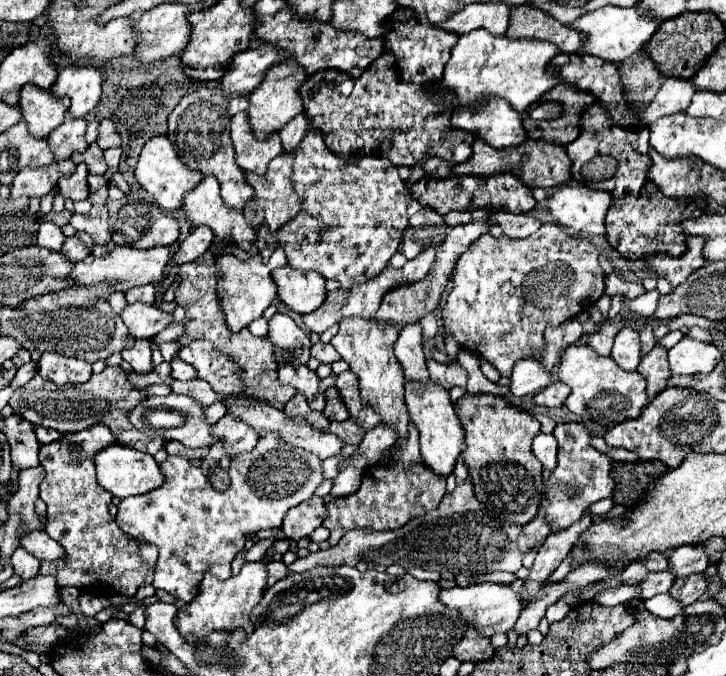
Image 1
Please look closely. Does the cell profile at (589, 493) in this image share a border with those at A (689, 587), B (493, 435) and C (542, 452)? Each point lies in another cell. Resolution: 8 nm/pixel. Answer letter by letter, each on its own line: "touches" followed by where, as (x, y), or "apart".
A: apart
B: touches (542, 496)
C: touches (556, 451)

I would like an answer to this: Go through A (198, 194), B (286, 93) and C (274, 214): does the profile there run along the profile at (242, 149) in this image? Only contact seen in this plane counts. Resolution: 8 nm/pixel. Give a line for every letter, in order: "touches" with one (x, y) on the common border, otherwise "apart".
A: apart
B: touches (253, 132)
C: touches (266, 169)

